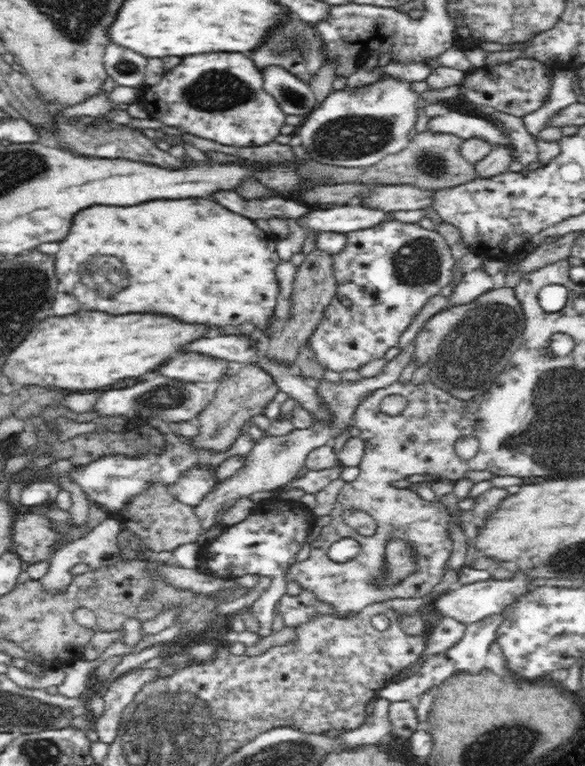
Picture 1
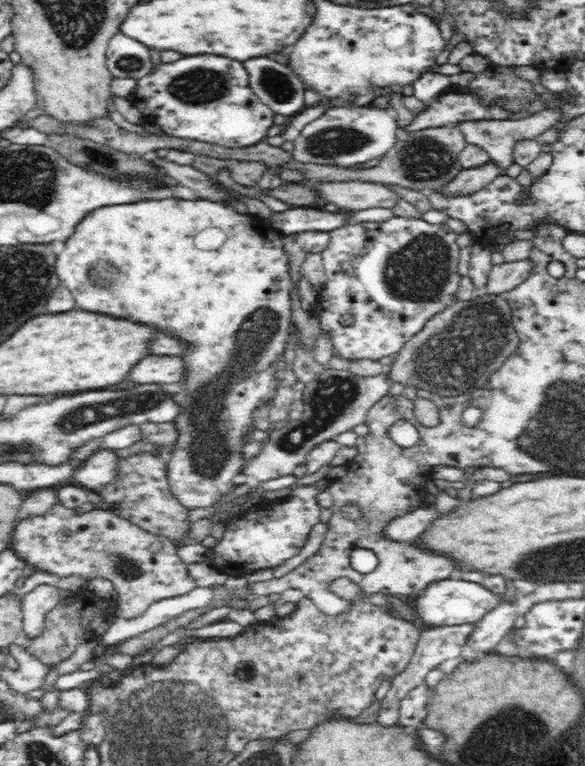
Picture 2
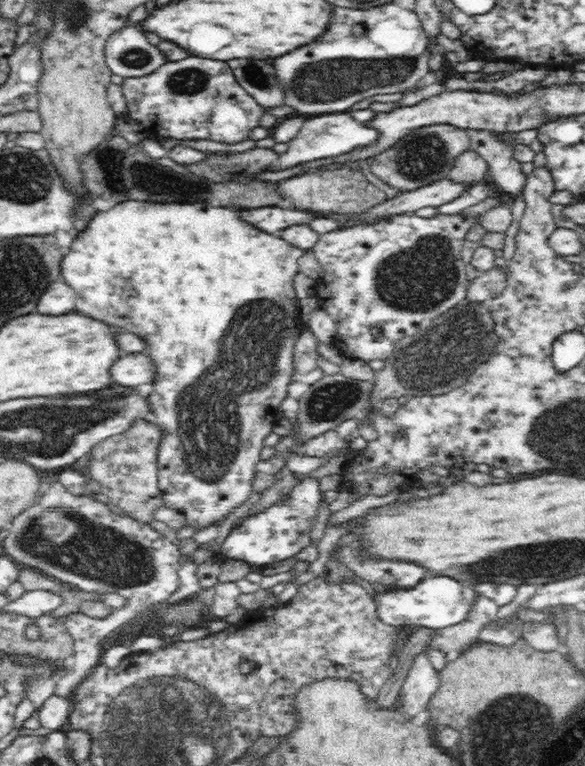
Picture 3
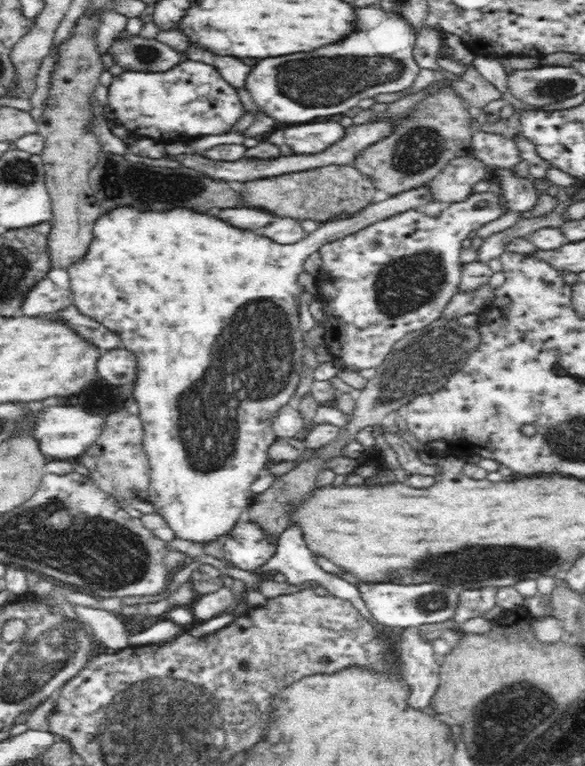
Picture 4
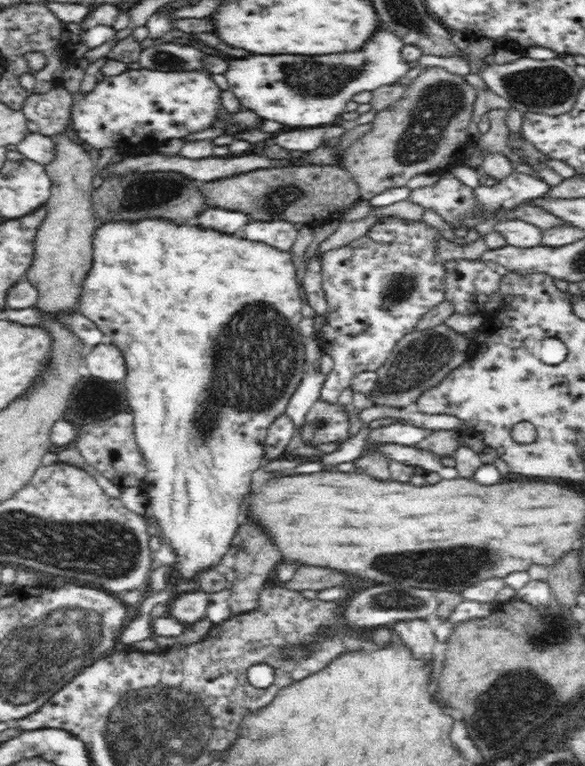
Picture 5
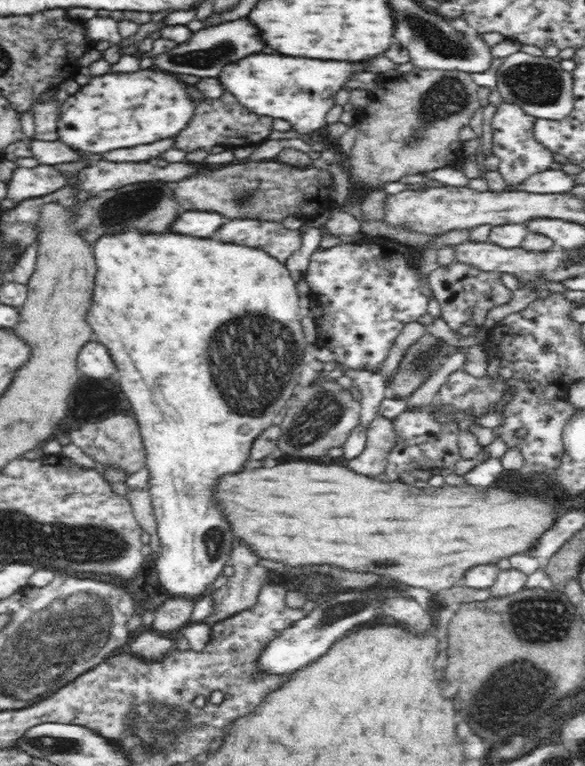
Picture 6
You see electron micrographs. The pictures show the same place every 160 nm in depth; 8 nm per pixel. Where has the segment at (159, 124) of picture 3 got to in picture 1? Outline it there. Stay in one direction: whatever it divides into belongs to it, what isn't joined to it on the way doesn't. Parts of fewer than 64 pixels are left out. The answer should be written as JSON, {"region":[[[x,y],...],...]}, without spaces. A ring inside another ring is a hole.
{"region":[[[214,52],[184,58],[176,68],[166,71],[156,86],[146,88],[140,103],[150,118],[159,118],[168,126],[228,146],[267,145],[280,136],[286,124],[287,114],[264,89],[263,74],[240,52]]]}

